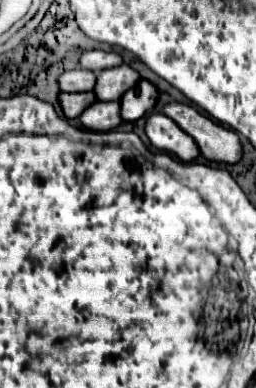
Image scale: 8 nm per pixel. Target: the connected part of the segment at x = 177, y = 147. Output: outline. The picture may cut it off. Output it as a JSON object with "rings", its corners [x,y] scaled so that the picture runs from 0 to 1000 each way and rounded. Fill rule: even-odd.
{"rings":[[[590,291],[566,317],[566,348],[605,384],[691,399],[715,415],[754,415],[777,405],[762,363],[660,302],[629,291]]]}

